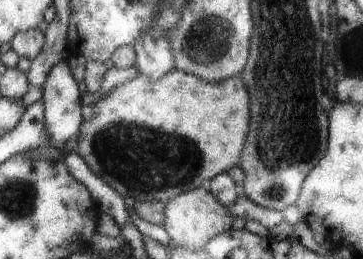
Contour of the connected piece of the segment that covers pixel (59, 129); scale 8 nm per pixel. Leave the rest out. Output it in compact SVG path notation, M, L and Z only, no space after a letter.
M67 60L56 62L48 71L44 83L41 85L41 99L43 105L43 120L46 133L48 133L48 143L52 147L60 147L78 132L79 126L82 124L80 109L84 106L84 98L81 95L78 81L74 79L70 72Z

